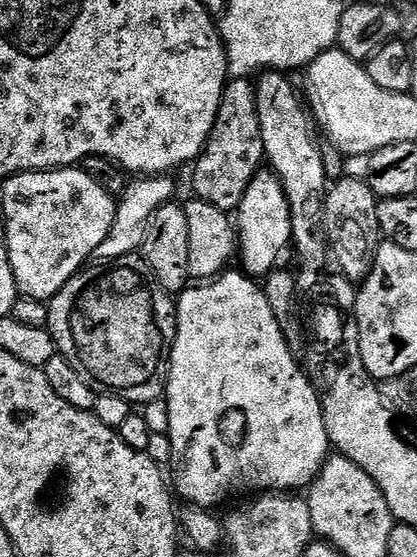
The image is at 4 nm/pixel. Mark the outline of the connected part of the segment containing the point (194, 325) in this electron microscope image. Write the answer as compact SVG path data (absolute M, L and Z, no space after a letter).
M225 271L215 279L209 279L203 283L193 284L191 287L184 290L179 294L176 301L176 338L172 344L172 360L168 363L168 383L166 386L166 400L168 402L168 414L170 415L170 427L168 428L168 438L172 444L172 460L170 462L171 468L176 468L176 485L174 481L174 493L177 498L180 497L182 502L187 503L189 506L200 506L204 510L211 510L212 505L220 505L227 499L231 493L244 493L248 492L248 495L259 495L265 491L300 491L305 487L312 484L312 480L320 474L320 468L323 467L324 462L328 460L330 456L330 446L328 444L328 436L326 435L326 423L324 422L324 406L322 404L321 394L311 385L309 374L305 372L302 365L299 365L297 358L293 356L290 344L284 338L282 331L279 329L278 321L274 317L274 311L270 307L270 303L266 299L263 288L253 278L245 275L243 272L237 271Z

